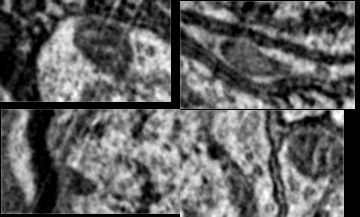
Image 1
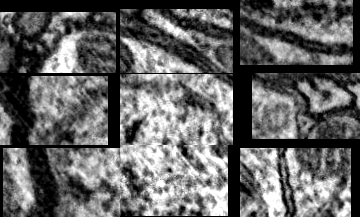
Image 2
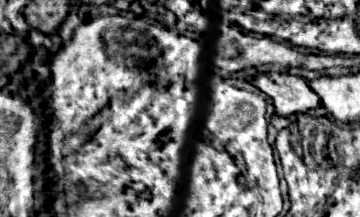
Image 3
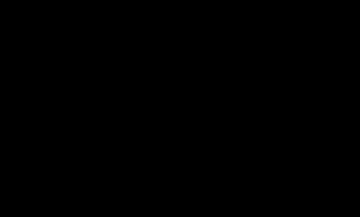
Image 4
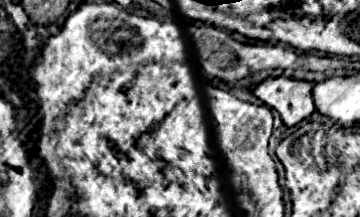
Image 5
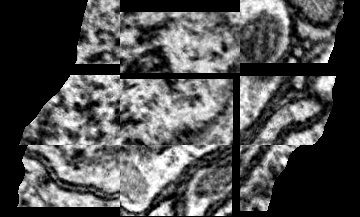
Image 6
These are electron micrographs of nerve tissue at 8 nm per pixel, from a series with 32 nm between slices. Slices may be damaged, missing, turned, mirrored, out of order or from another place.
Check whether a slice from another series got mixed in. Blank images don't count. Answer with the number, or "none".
none

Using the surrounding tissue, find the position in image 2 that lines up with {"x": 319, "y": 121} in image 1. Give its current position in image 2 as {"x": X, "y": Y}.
{"x": 347, "y": 114}

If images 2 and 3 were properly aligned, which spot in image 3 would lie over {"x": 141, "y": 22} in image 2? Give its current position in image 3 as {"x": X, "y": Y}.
{"x": 176, "y": 17}

